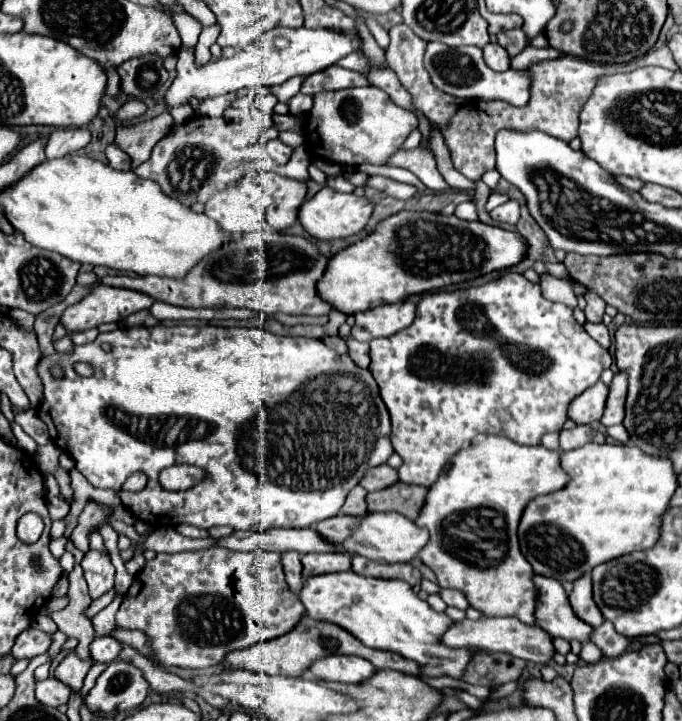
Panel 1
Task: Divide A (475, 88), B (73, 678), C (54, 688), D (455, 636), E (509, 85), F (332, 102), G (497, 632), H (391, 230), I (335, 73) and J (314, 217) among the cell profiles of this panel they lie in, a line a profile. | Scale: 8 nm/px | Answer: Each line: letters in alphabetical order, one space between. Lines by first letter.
A E
B
C
D G
F
H
I
J

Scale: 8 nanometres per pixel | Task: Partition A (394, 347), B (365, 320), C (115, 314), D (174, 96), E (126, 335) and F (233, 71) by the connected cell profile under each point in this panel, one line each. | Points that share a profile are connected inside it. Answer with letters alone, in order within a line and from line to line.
A
B
C
D F
E

